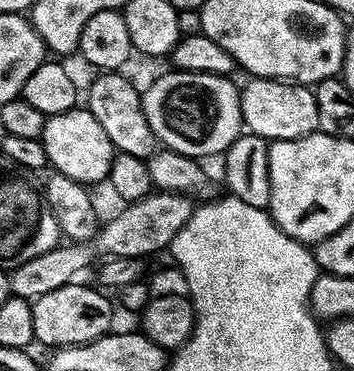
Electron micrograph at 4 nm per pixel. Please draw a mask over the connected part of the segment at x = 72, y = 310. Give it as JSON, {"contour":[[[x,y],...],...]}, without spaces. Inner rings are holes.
{"contour":[[[72,282],[57,290],[49,290],[31,305],[35,339],[41,345],[51,344],[52,349],[70,348],[72,344],[88,344],[112,331],[111,304],[102,296],[98,287],[86,288],[80,282]]]}

